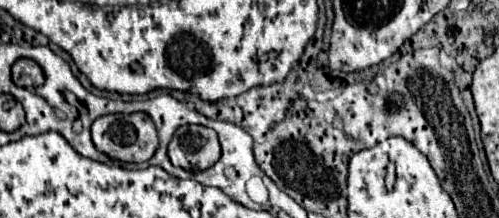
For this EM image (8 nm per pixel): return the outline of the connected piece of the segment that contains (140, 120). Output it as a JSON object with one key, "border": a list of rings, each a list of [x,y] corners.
{"border":[[[130,113],[130,115],[104,115],[92,123],[92,141],[98,151],[106,153],[110,159],[124,163],[144,163],[158,149],[158,133],[156,125],[146,113]]]}

